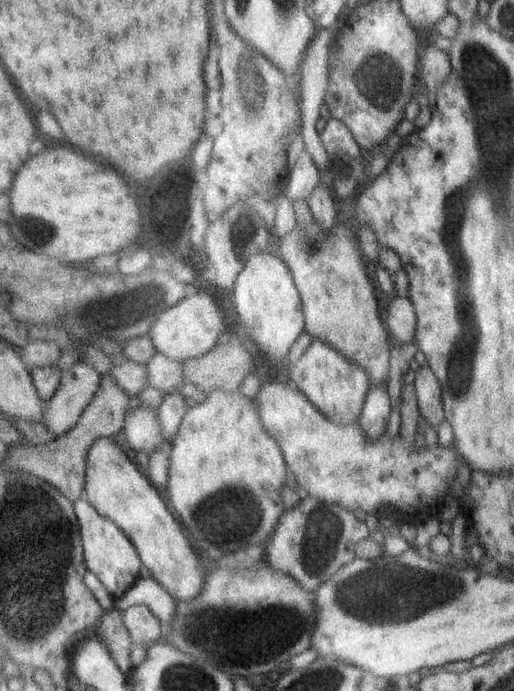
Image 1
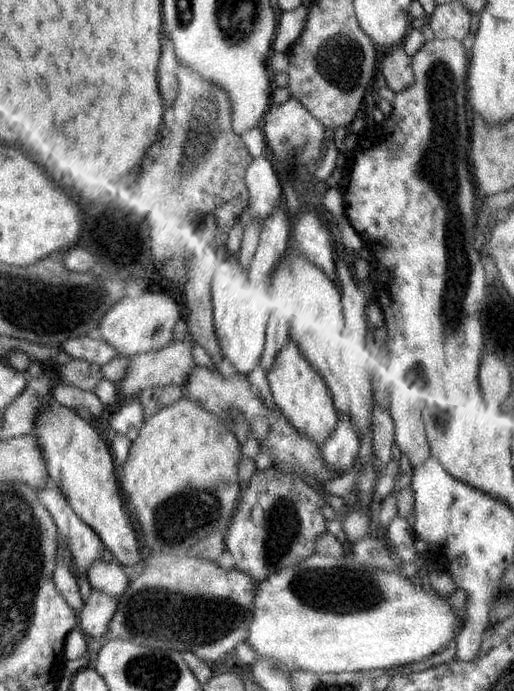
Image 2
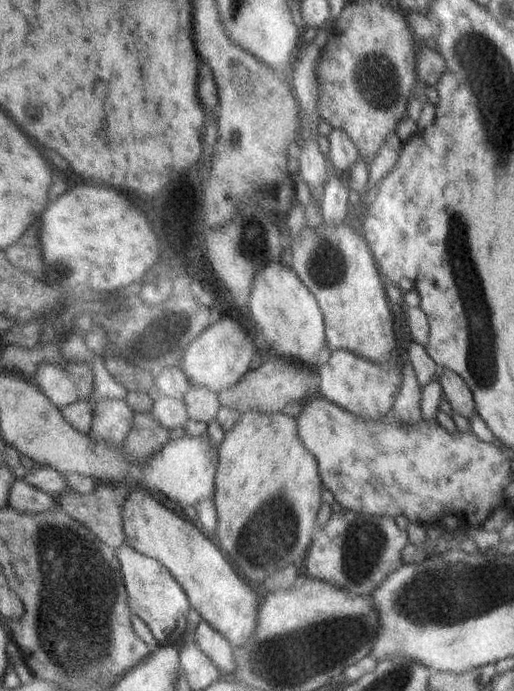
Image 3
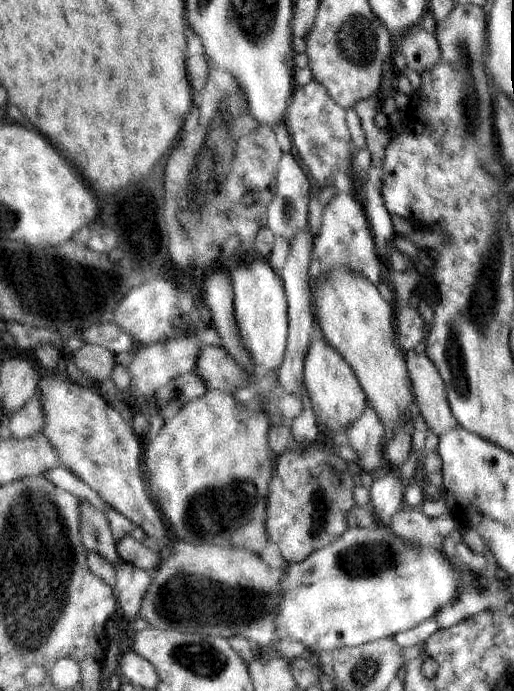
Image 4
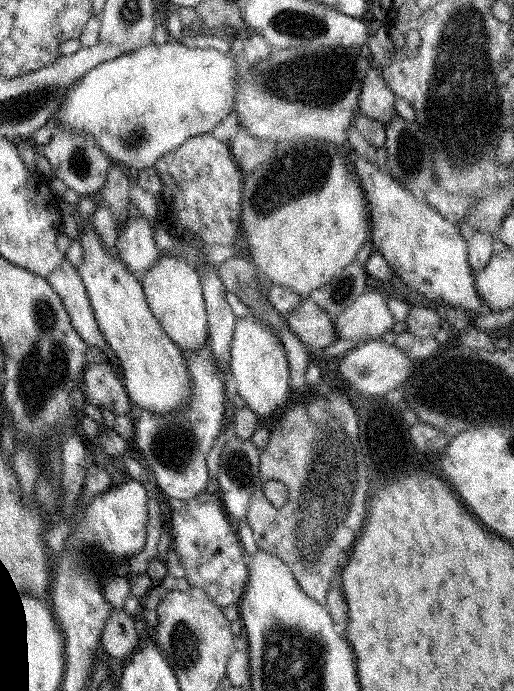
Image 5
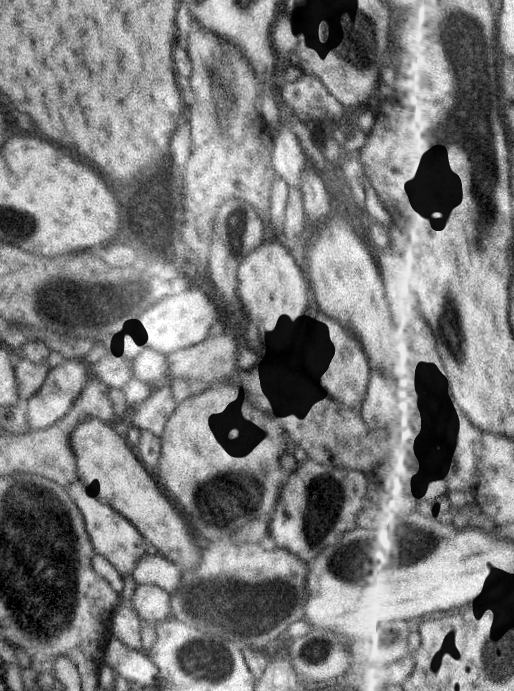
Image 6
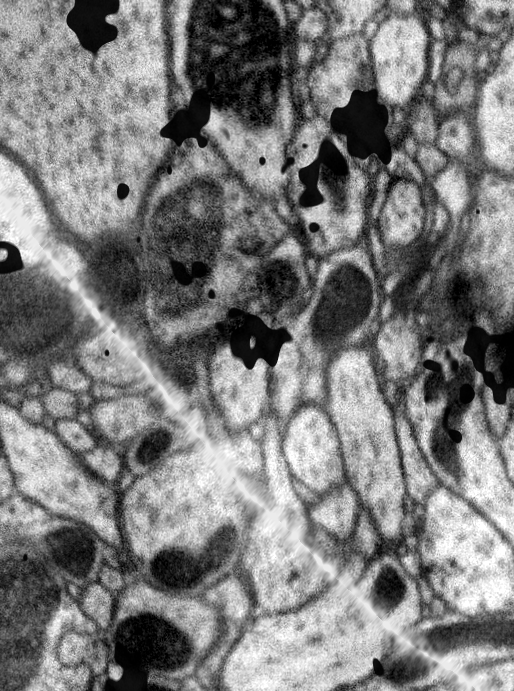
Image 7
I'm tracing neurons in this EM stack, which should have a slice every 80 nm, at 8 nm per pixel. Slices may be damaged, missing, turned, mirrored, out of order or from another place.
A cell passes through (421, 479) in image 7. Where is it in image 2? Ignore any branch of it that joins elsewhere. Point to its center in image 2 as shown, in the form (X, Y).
(411, 439)

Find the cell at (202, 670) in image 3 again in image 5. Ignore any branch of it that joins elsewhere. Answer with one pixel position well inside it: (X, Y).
(376, 100)

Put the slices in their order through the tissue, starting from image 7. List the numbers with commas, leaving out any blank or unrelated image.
7, 5, 4, 2, 6, 1, 3

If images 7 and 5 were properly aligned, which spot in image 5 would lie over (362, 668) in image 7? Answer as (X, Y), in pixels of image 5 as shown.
(111, 80)

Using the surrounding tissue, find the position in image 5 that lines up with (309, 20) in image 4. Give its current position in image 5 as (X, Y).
(230, 664)

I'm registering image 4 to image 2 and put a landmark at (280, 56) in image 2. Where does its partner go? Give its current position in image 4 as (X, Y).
(298, 38)

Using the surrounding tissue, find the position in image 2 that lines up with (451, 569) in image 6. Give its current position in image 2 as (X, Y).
(421, 623)

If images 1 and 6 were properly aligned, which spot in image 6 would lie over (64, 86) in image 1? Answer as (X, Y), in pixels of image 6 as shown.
(39, 74)

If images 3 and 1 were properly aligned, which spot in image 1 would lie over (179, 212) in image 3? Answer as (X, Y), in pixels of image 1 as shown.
(175, 186)

